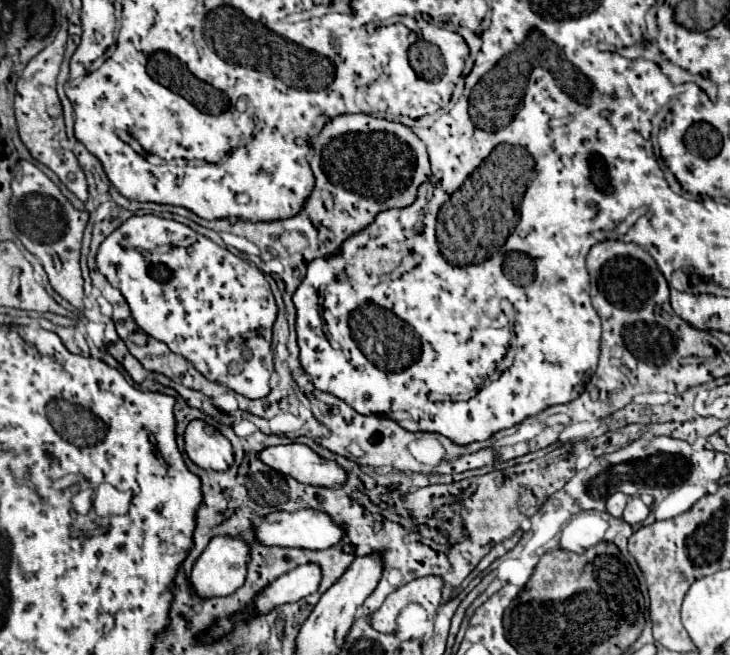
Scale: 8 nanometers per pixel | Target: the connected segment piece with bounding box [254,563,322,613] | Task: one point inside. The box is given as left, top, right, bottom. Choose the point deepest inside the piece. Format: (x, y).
(304, 580)

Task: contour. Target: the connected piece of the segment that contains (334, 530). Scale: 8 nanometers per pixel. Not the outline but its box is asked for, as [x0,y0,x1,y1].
[256,509,346,549]

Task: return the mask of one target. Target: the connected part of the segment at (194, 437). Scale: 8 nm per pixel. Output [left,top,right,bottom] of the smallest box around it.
[184,421,234,471]

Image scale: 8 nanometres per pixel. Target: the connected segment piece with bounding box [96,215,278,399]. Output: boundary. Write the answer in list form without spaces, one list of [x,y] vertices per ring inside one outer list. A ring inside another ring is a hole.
[[[134,215],[122,223],[102,241],[96,263],[110,285],[128,301],[140,329],[190,361],[208,381],[216,381],[248,399],[270,393],[268,381],[274,371],[272,325],[278,307],[258,267],[218,247],[188,225],[156,215]],[[180,247],[192,249],[192,255],[168,257]],[[244,345],[254,353],[248,361],[242,359]]]

